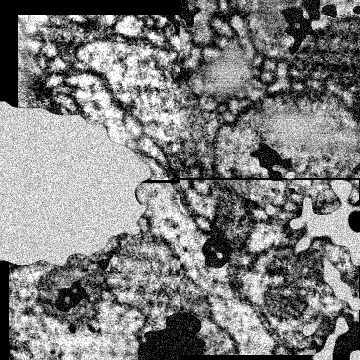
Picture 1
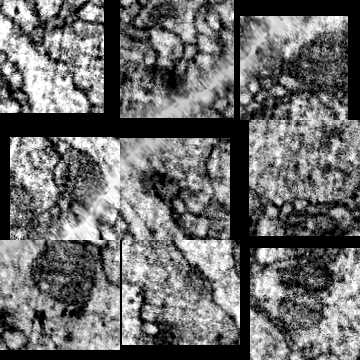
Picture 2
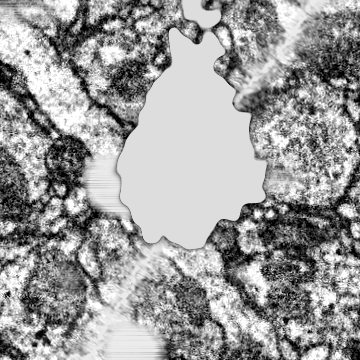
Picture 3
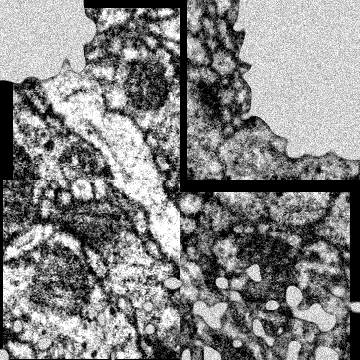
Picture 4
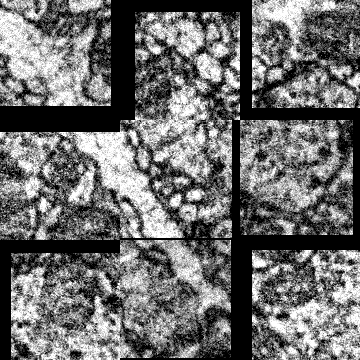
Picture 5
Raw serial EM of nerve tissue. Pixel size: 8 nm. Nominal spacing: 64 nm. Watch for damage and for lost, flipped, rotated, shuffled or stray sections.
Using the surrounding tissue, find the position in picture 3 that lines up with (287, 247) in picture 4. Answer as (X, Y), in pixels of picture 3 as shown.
(302, 231)

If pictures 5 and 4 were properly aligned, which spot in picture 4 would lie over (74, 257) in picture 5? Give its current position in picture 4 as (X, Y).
(67, 244)

